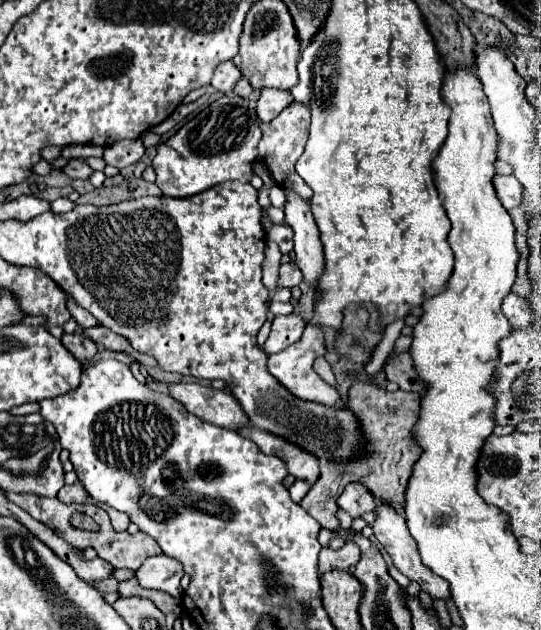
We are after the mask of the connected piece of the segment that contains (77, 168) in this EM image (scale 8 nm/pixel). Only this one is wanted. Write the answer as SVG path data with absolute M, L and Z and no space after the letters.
M78 158L70 160L62 170L64 170L64 174L68 174L70 178L82 178L82 180L90 178L90 174L92 174L92 168L90 168L84 160L78 160Z

